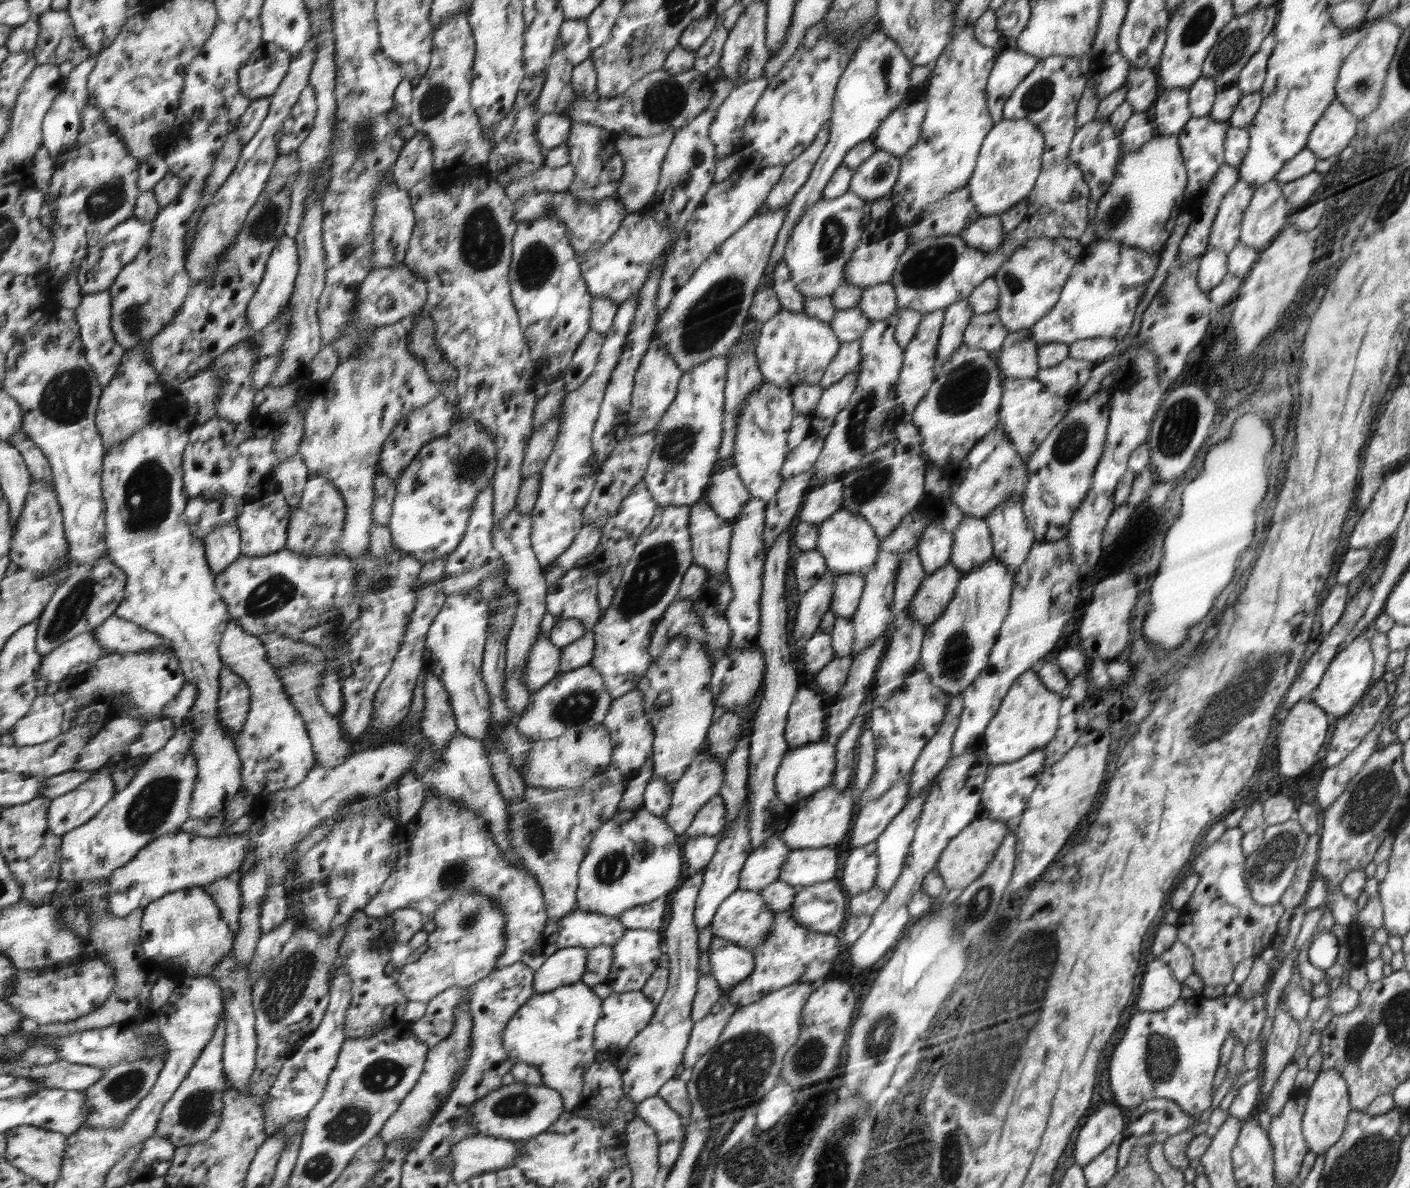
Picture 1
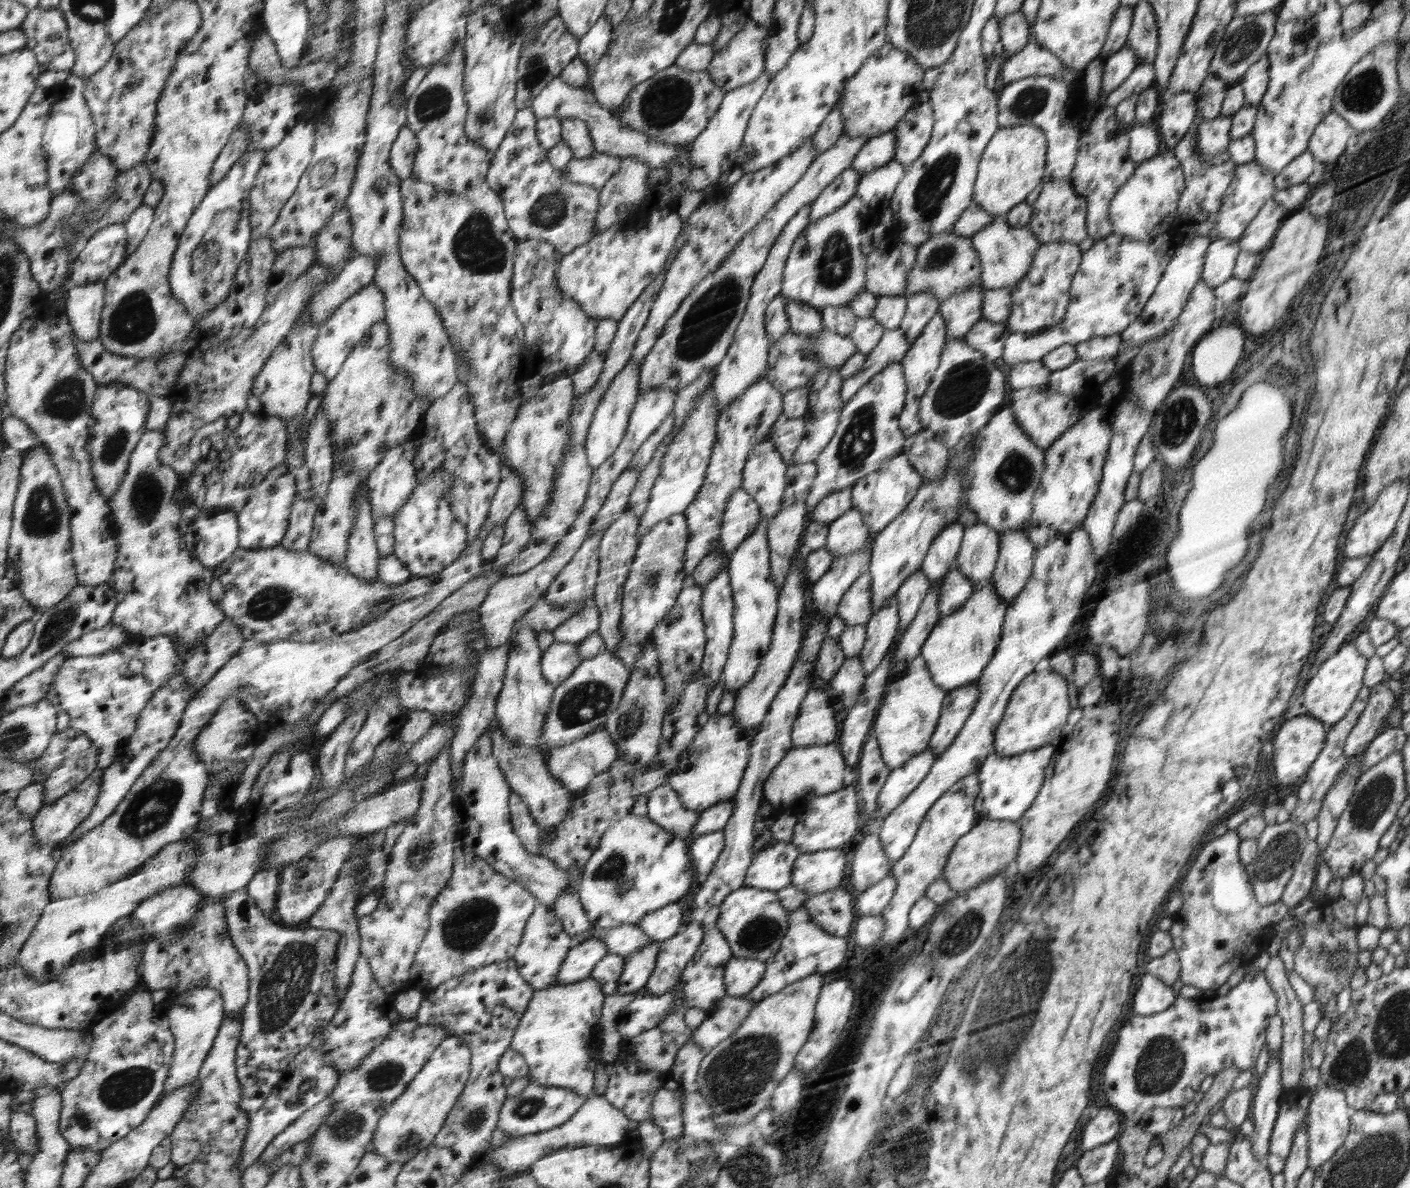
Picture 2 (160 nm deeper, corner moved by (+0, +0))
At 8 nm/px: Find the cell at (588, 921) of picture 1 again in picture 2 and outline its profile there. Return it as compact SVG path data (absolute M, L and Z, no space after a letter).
M623 924L614 928L593 925L591 937L602 939L610 954L617 954L622 958L635 954L652 941L638 924Z

